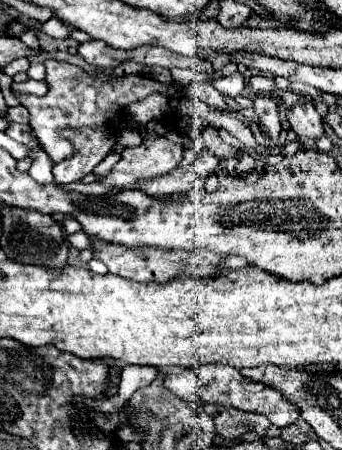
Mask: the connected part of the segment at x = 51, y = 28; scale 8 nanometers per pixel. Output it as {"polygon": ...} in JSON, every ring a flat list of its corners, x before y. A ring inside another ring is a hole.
{"polygon":[[51,17,49,21,43,23,43,31,45,31,47,35,51,35,51,37,67,37,67,35,73,31,73,27,61,23,57,17]]}

